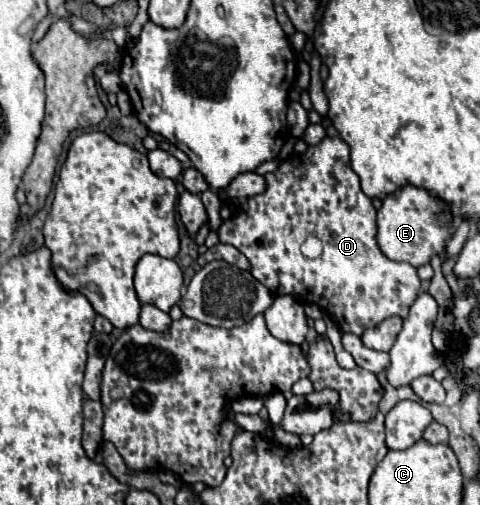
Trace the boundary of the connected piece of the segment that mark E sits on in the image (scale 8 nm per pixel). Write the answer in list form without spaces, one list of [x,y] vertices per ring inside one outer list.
[[[411,184],[385,196],[381,208],[377,210],[377,244],[381,252],[395,262],[407,262],[415,268],[427,264],[433,254],[445,254],[445,240],[451,228],[453,214],[449,204],[429,190]]]

